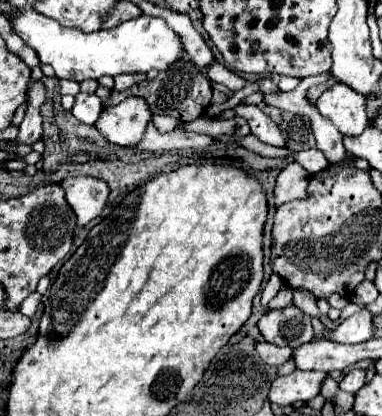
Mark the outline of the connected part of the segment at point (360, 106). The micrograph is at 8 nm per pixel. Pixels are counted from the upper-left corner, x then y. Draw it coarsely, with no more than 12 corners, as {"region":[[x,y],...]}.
{"region":[[344,83],[316,101],[320,113],[342,135],[366,127],[364,97]]}

